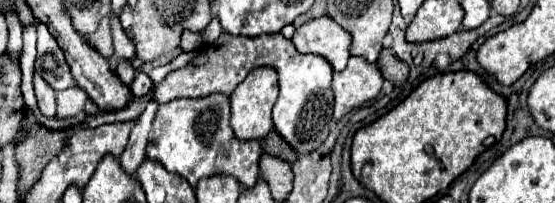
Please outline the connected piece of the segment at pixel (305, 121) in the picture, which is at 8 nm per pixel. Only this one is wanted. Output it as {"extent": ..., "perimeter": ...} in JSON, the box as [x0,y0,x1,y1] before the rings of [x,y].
{"extent":[151,31,333,153],"perimeter":[[[227,31],[219,35],[215,43],[205,43],[197,55],[183,67],[171,71],[161,83],[153,87],[151,99],[169,103],[179,97],[207,97],[211,93],[231,95],[235,87],[257,67],[273,67],[279,75],[279,97],[273,107],[275,131],[297,151],[311,153],[329,135],[329,123],[333,115],[333,91],[331,91],[331,65],[317,55],[297,53],[295,45],[281,33],[273,37],[237,37]]]}

